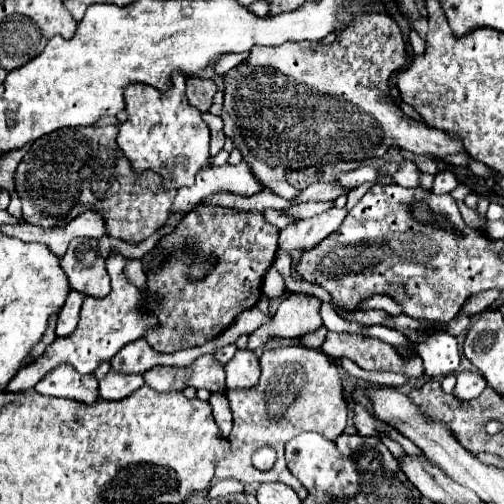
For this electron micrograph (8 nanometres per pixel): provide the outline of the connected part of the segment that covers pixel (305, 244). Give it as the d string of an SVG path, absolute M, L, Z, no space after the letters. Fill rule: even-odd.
M332 207L322 215L302 219L286 227L284 231L280 231L280 247L288 253L316 247L324 237L328 237L342 225L346 213L346 207Z

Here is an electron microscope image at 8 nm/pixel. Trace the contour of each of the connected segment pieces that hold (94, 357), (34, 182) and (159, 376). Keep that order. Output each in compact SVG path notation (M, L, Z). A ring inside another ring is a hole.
M114 251L106 259L106 267L110 273L110 283L112 283L110 295L106 299L86 297L82 303L82 311L80 311L78 329L70 337L58 337L40 359L36 359L34 363L30 363L22 371L18 371L18 375L14 375L14 379L8 383L6 391L18 393L18 391L32 389L50 369L54 369L56 365L62 365L62 363L72 365L78 373L94 373L102 361L110 361L126 343L140 339L142 331L146 331L146 327L154 327L154 319L150 319L150 315L148 317L142 315L142 309L140 309L142 307L142 291L138 287L134 287L124 275L126 263L128 263L128 259L120 251Z
M68 127L36 139L14 175L16 193L22 201L22 219L38 227L56 227L60 223L68 223L84 211L98 211L106 223L106 235L118 237L132 245L158 231L170 215L170 203L174 201L177 190L162 189L162 178L152 171L136 175L116 143L116 133L118 127Z
M200 355L186 367L156 365L144 373L144 381L156 391L184 391L186 387L194 387L218 395L226 393L224 367L218 365L212 355Z

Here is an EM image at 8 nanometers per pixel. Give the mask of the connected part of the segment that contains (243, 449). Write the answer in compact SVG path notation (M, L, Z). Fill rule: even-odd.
M306 347L266 349L260 355L260 367L262 375L254 387L226 393L234 427L228 435L230 455L226 455L226 459L218 459L216 479L232 477L246 485L278 481L292 487L296 495L304 499L308 495L306 487L288 471L284 463L284 443L302 431L322 433L330 441L342 435L348 419L348 407L340 393L340 375L332 357L318 349ZM264 445L274 447L278 453L278 459L270 471L258 471L250 461L252 453Z

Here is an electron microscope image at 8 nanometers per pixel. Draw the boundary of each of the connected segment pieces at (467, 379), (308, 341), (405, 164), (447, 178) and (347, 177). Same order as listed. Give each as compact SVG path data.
M460 371L458 375L458 383L454 387L454 395L458 399L464 399L464 401L470 401L474 399L476 395L482 393L482 389L486 387L484 379L480 373L474 373L474 371Z
M316 329L316 331L312 331L312 333L300 335L298 339L300 339L300 343L306 345L306 347L316 347L316 345L320 345L320 343L324 341L324 335L326 335L326 329Z
M402 161L400 171L394 175L394 181L400 187L418 187L418 177L420 177L418 167L412 161Z
M440 171L440 173L434 177L432 193L444 195L444 193L450 193L456 185L458 185L458 179L456 179L454 173L450 173L450 171Z
M364 165L364 167L358 167L358 169L350 171L350 173L340 175L338 183L340 183L342 187L358 187L358 185L362 185L362 183L374 183L378 177L380 177L380 175L378 175L378 169L376 169L376 167L366 167L366 165Z

